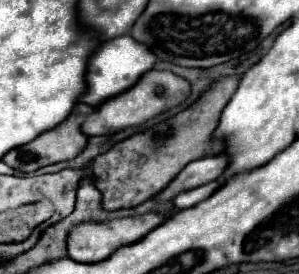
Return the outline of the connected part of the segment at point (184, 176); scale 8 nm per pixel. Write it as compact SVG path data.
M220 152L220 154L214 154L214 156L204 156L202 160L194 160L190 162L172 182L170 186L166 186L160 194L156 194L156 200L162 200L162 202L168 202L172 200L176 194L184 192L184 190L190 190L190 188L196 188L196 186L202 186L206 182L212 182L212 180L218 180L224 170L228 168L230 160L228 160L228 154L226 152Z

